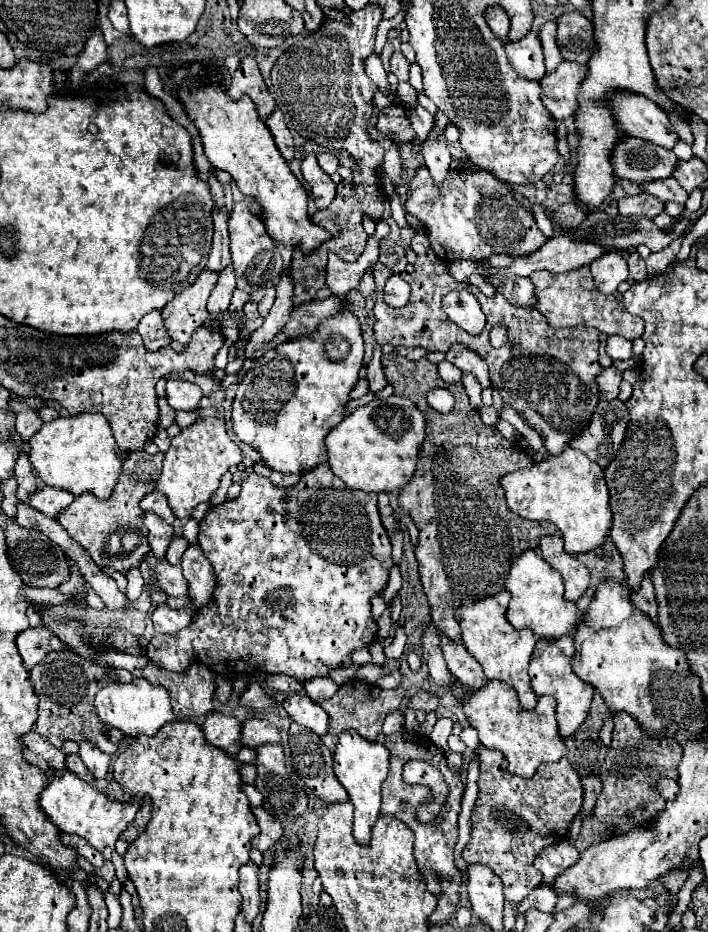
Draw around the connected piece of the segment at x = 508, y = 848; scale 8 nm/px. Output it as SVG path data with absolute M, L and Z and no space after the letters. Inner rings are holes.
M480 748L480 780L478 780L478 800L470 816L470 842L466 844L466 860L482 862L500 874L504 882L506 910L518 916L518 904L542 884L540 872L534 868L534 858L552 844L566 838L572 818L582 806L582 786L568 758L556 764L542 764L532 778L520 778L508 772L504 756L500 750ZM558 828L558 834L554 832Z

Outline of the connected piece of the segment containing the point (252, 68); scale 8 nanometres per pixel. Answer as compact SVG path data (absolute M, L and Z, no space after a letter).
M254 56L242 58L238 70L232 74L228 94L234 100L248 94L256 102L256 108L258 108L258 114L260 114L262 120L266 120L276 108L276 102L270 96L268 86L264 84L264 78L262 78L262 74L258 70L258 64L256 64Z

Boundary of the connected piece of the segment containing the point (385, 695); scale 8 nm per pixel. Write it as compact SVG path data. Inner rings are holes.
M350 680L346 684L342 684L332 698L320 700L320 706L330 714L330 730L326 732L326 736L322 736L322 742L328 744L328 748L334 752L338 736L346 730L356 730L362 738L374 742L378 732L382 730L382 722L384 722L386 714L396 712L402 704L402 698L404 698L404 688L382 690L374 684L360 682L360 680Z

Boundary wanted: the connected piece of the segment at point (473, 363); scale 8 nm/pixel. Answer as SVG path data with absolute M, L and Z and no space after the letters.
M460 346L450 348L448 354L446 354L446 360L452 362L456 368L460 368L464 374L474 374L478 378L478 382L482 384L482 388L488 388L490 386L488 366L472 350L466 350L466 348L460 348Z

